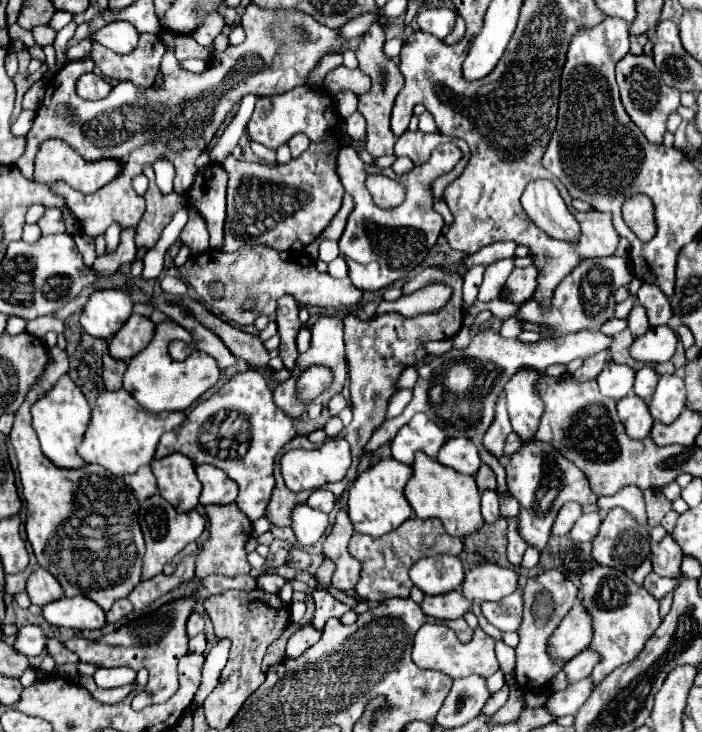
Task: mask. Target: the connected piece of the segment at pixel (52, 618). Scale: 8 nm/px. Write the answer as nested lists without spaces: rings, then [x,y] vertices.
[[[78,595],[74,599],[62,597],[44,605],[44,619],[58,627],[72,629],[102,629],[106,625],[106,613],[94,601]]]

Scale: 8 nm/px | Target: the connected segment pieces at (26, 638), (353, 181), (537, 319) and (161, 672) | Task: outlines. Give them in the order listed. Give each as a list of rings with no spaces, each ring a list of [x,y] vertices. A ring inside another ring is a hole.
[[[24,625],[18,631],[18,641],[14,643],[14,647],[20,653],[26,653],[26,657],[34,657],[40,655],[46,649],[46,633],[40,625]]]
[[[442,143],[432,151],[432,157],[424,165],[414,165],[414,169],[406,175],[396,175],[392,169],[380,169],[362,163],[362,159],[356,155],[352,147],[342,147],[338,153],[338,177],[346,189],[346,193],[354,199],[354,209],[348,217],[346,229],[340,237],[340,253],[344,255],[348,267],[350,267],[350,281],[358,285],[362,291],[378,291],[394,281],[406,277],[416,265],[420,265],[428,251],[434,247],[442,227],[444,219],[440,213],[434,211],[434,197],[432,197],[432,183],[454,169],[454,165],[462,159],[462,151],[452,143]],[[380,173],[390,175],[396,181],[402,181],[408,189],[406,201],[390,211],[390,227],[386,227],[388,211],[374,205],[368,189],[364,187],[364,181],[368,175]]]
[[[592,257],[592,259],[582,259],[580,265],[576,265],[566,279],[556,287],[552,305],[548,309],[542,309],[536,301],[528,299],[522,303],[522,307],[514,313],[516,319],[520,321],[532,321],[540,325],[548,325],[554,329],[550,337],[560,337],[570,331],[582,331],[582,329],[592,329],[596,331],[602,323],[606,323],[614,315],[614,291],[620,285],[628,285],[632,281],[632,273],[628,267],[628,259],[624,257]]]
[[[178,599],[164,607],[160,607],[154,613],[142,615],[128,625],[120,627],[114,633],[104,635],[98,641],[90,641],[84,637],[72,637],[64,645],[74,651],[82,663],[94,663],[98,667],[132,667],[142,669],[146,667],[150,671],[150,681],[146,685],[144,693],[136,693],[132,707],[142,709],[152,703],[164,703],[172,697],[172,693],[178,689],[178,659],[188,653],[188,637],[186,637],[186,619],[190,617],[194,599]]]

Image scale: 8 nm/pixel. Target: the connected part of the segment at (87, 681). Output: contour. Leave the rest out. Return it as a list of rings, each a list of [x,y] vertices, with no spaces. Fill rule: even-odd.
[[[80,677],[80,685],[86,687],[94,699],[98,699],[100,703],[108,703],[108,705],[116,705],[120,703],[126,695],[130,695],[136,689],[136,683],[126,685],[126,687],[118,687],[118,689],[102,689],[94,683],[92,677]]]

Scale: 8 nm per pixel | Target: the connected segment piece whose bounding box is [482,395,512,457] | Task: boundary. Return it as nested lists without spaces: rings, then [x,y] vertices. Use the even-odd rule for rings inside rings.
[[[500,395],[498,401],[496,401],[496,415],[494,415],[494,421],[492,425],[488,427],[488,431],[484,433],[484,447],[496,455],[496,457],[502,457],[504,455],[504,441],[506,437],[512,433],[510,429],[510,417],[508,417],[508,411],[506,411],[506,397]]]

